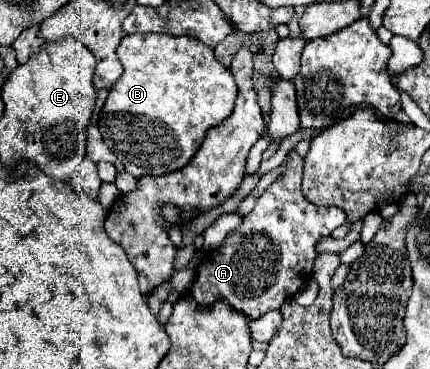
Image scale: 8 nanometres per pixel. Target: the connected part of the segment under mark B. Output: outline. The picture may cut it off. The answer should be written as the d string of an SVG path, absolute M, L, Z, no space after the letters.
M126 34L118 46L118 58L124 66L124 74L116 86L112 86L102 108L104 116L98 122L104 142L134 178L146 174L160 176L184 168L200 148L206 130L220 124L234 110L236 84L230 70L220 66L212 48L188 36Z

